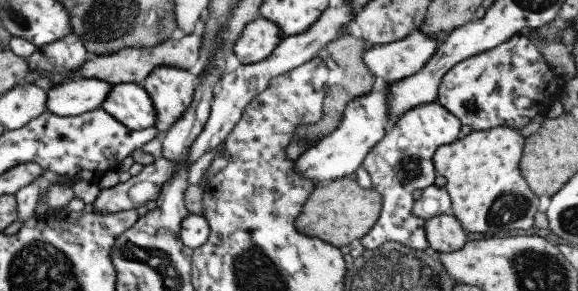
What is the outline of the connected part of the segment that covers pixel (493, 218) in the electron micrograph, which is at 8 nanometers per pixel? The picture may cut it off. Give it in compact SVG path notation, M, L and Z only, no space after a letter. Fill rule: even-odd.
M507 125L485 131L472 130L467 136L435 151L435 172L447 180L444 188L451 197L452 215L467 233L513 233L533 227L540 201L519 172L527 141L519 134L520 130Z

